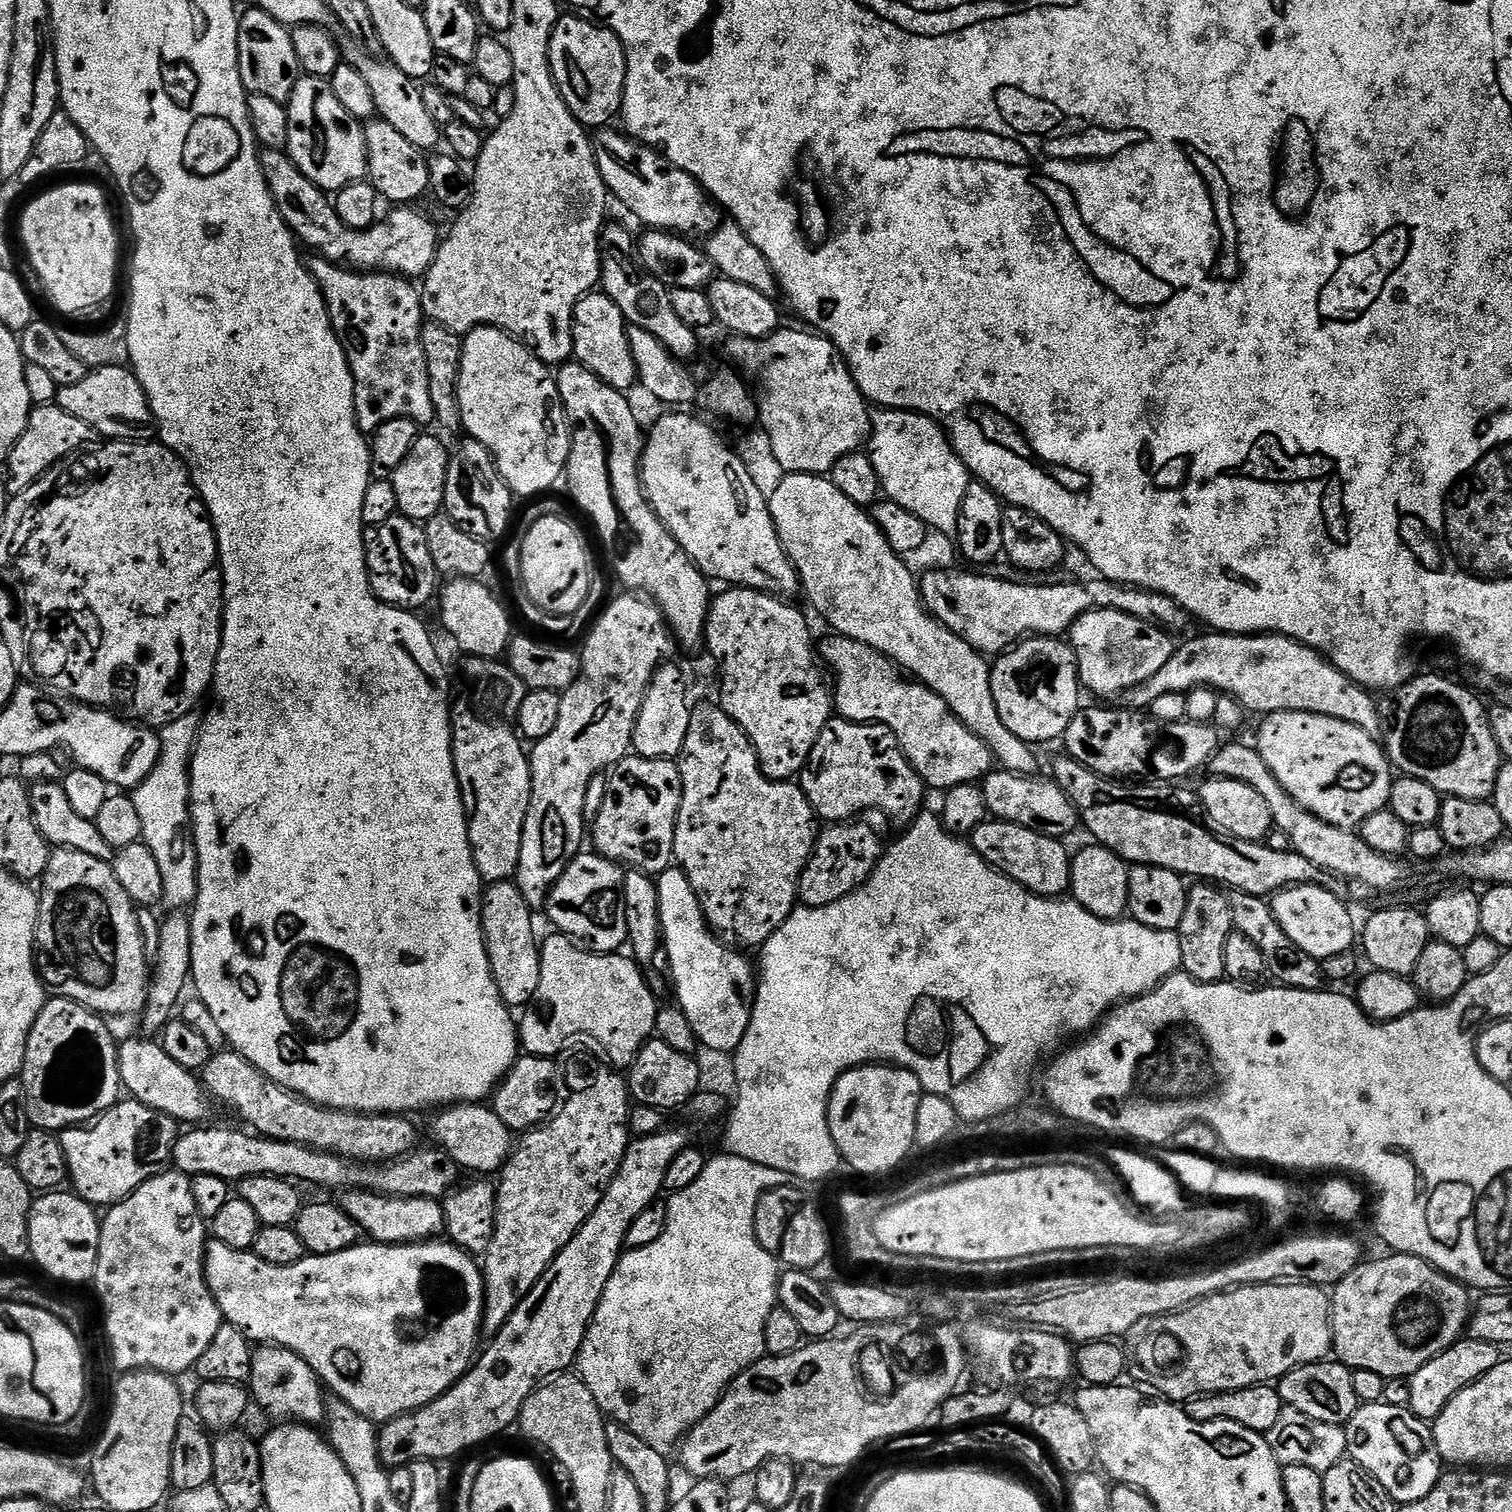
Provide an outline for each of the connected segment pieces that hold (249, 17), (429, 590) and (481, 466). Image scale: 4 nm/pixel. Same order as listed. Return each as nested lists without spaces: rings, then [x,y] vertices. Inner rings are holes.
[[[249,7],[247,11],[239,13],[238,22],[238,66],[242,86],[249,94],[262,94],[266,98],[274,98],[274,102],[287,105],[302,75],[291,31],[260,8]]]
[[[397,514],[378,522],[378,526],[365,527],[364,557],[372,592],[381,602],[405,610],[420,610],[423,604],[433,603],[438,573],[434,558],[430,558],[430,546],[426,546],[426,534],[417,521]]]
[[[464,438],[457,448],[451,449],[446,470],[443,511],[458,526],[462,526],[466,534],[474,534],[474,538],[485,542],[493,542],[492,540],[496,539],[499,541],[509,531],[514,520],[512,500],[514,501],[514,493],[501,478],[486,446],[474,439]]]

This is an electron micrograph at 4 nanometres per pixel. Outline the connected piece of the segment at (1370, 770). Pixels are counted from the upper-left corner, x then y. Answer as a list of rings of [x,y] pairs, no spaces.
[[[1270,712],[1261,720],[1264,721],[1254,746],[1262,754],[1266,766],[1270,766],[1270,774],[1282,782],[1286,794],[1290,794],[1298,806],[1322,818],[1322,822],[1349,830],[1359,829],[1360,823],[1370,818],[1370,814],[1388,807],[1394,769],[1377,737],[1362,734],[1362,730],[1350,726],[1350,722],[1338,722],[1338,718],[1309,712]]]

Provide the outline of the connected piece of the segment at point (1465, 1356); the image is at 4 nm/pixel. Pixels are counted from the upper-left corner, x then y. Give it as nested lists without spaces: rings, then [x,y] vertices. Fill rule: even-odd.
[[[1461,1338],[1455,1344],[1451,1344],[1442,1354],[1430,1358],[1422,1370],[1418,1370],[1407,1381],[1409,1388],[1409,1402],[1407,1407],[1419,1420],[1435,1422],[1446,1410],[1446,1406],[1466,1386],[1470,1386],[1478,1378],[1482,1378],[1494,1366],[1502,1363],[1501,1345],[1473,1340],[1471,1338]]]

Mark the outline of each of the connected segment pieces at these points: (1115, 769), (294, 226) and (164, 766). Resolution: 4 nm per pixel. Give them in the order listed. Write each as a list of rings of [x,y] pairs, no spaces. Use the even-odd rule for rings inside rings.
[[[1123,706],[1081,707],[1062,737],[1062,744],[1068,747],[1065,748],[1067,755],[1073,756],[1099,776],[1151,778],[1156,782],[1183,781],[1180,780],[1183,776],[1198,768],[1203,769],[1208,759],[1220,749],[1221,743],[1221,733],[1208,724],[1195,724],[1187,718],[1157,720],[1149,718],[1143,711]]]
[[[260,148],[260,165],[262,174],[266,178],[266,186],[270,186],[270,194],[282,214],[282,218],[288,223],[288,228],[292,235],[305,249],[313,248],[317,257],[326,259],[332,264],[347,266],[353,270],[363,270],[366,272],[391,272],[393,276],[403,276],[405,278],[420,278],[428,271],[436,257],[436,245],[438,235],[436,228],[420,212],[415,212],[412,206],[396,206],[391,209],[389,216],[381,215],[376,223],[363,230],[347,228],[338,218],[335,203],[330,199],[329,193],[323,192],[302,170],[298,170],[295,162],[288,157],[285,150],[270,150]]]
[[[199,711],[191,712],[190,714],[182,714],[182,718],[174,718],[174,722],[170,722],[165,728],[159,729],[160,737],[160,757],[154,766],[154,770],[150,770],[150,774],[137,788],[131,789],[130,795],[134,802],[134,807],[138,809],[138,818],[142,822],[142,834],[140,840],[150,850],[150,854],[154,854],[154,859],[158,862],[158,867],[162,870],[162,882],[164,883],[164,899],[165,905],[169,904],[169,909],[184,910],[189,906],[195,905],[196,902],[196,887],[198,886],[198,862],[196,861],[196,845],[192,842],[192,795],[190,794],[190,778],[188,777],[188,769],[192,767],[192,750],[196,746],[196,733],[200,730],[200,722],[202,716]]]

